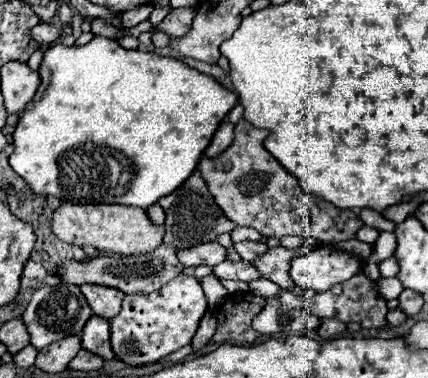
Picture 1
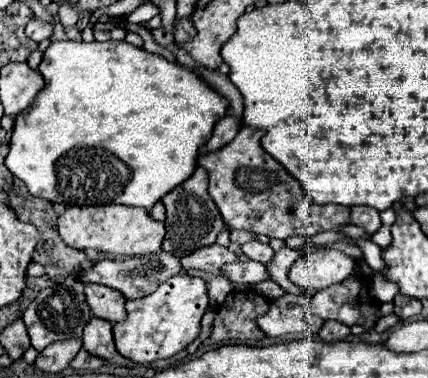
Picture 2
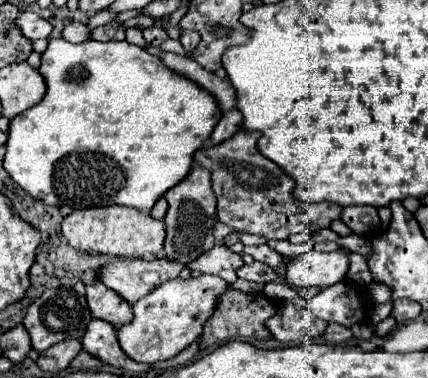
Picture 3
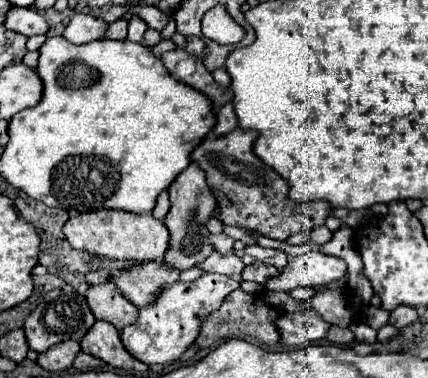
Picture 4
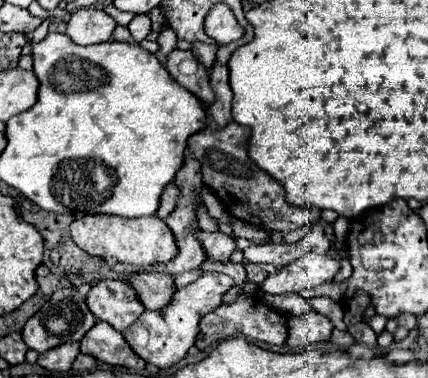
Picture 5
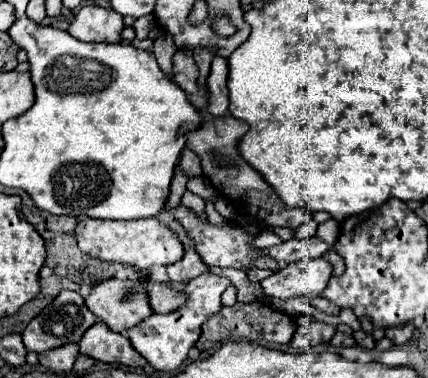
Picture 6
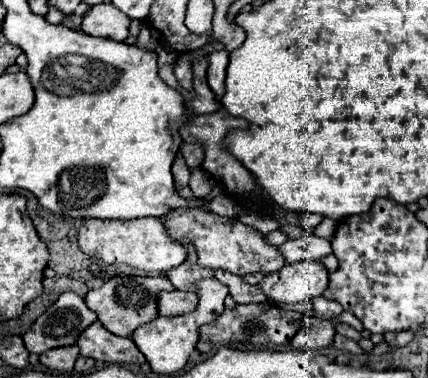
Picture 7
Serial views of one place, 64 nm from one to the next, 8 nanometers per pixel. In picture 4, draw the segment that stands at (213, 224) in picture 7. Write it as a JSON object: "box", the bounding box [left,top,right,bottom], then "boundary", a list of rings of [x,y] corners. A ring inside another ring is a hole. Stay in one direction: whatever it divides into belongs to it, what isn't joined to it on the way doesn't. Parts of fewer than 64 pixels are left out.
{"box":[208,234,234,254],"boundary":[[[210,234],[210,238],[208,238],[210,242],[212,242],[212,246],[214,246],[214,250],[218,252],[218,254],[230,254],[232,252],[232,244],[234,244],[234,240],[230,238],[230,236],[226,236],[226,234]]]}

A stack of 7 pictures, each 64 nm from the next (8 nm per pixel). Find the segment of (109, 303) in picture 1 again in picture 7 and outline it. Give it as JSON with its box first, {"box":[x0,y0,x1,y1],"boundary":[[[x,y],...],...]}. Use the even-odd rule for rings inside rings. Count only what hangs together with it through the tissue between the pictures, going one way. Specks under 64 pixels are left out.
{"box":[86,276,174,338],"boundary":[[[114,276],[108,282],[104,282],[100,288],[90,290],[86,294],[86,304],[90,310],[96,310],[98,320],[116,336],[130,338],[132,332],[146,324],[148,320],[154,320],[160,316],[158,312],[158,296],[160,292],[174,290],[168,278],[152,278],[152,276]]]}

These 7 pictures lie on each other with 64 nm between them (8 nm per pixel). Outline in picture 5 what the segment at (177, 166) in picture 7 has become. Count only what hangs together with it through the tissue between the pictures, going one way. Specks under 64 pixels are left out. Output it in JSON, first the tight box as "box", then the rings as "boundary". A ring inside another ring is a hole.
{"box":[158,182,178,212],"boundary":[[[170,182],[168,188],[164,190],[164,196],[162,196],[158,212],[172,212],[176,208],[176,202],[178,202],[178,186],[174,182]]]}

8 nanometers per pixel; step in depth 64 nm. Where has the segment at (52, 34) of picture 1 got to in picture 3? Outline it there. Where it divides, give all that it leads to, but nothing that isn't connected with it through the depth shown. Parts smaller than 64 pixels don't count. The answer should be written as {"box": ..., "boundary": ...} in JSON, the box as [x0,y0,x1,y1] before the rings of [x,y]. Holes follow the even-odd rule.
{"box":[14,10,52,40],"boundary":[[[24,10],[18,14],[18,18],[14,20],[14,24],[22,30],[22,34],[28,40],[36,40],[36,38],[48,38],[52,32],[52,24],[44,18],[40,18],[36,12]]]}

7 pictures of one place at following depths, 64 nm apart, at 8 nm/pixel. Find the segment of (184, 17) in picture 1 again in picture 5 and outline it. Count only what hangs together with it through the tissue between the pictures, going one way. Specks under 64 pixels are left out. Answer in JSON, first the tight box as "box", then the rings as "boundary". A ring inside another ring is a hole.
{"box":[192,44,216,70],"boundary":[[[192,44],[192,54],[206,70],[210,70],[216,60],[216,48],[212,48],[212,44]]]}

